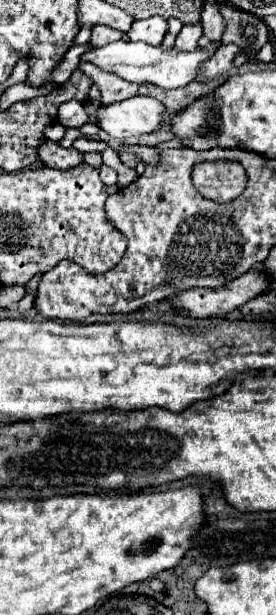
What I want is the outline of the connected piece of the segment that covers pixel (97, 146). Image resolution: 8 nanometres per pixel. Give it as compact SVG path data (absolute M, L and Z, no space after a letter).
M80 137L76 139L73 143L73 147L82 153L86 152L102 152L107 148L107 144L101 141L93 141L87 137Z

